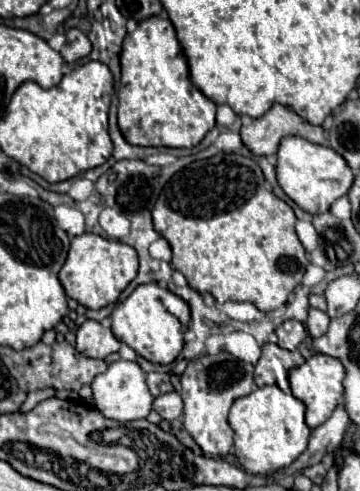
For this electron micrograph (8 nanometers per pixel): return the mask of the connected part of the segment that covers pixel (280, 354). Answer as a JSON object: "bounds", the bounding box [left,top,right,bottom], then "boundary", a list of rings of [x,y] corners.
{"bounds":[254,343,305,392],"boundary":[[[267,343],[262,347],[261,357],[254,367],[256,385],[276,385],[286,392],[290,389],[289,370],[304,362],[305,359],[298,350],[289,351],[274,343]]]}

